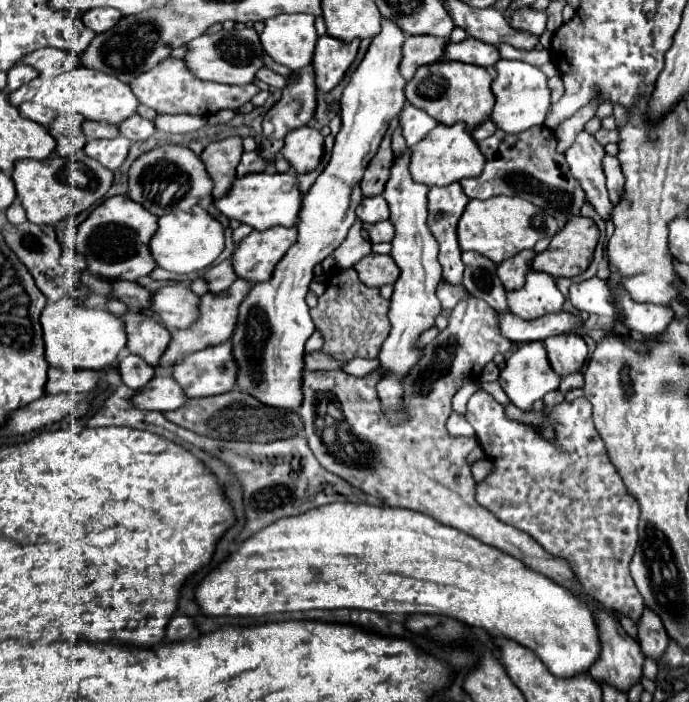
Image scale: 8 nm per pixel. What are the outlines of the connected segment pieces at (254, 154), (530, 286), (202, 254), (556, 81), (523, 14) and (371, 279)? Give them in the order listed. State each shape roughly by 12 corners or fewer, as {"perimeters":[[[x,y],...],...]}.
{"perimeters":[[[259,149],[243,153],[237,175],[275,169]],[[529,271],[507,291],[509,311],[537,319],[559,313],[565,297],[547,273]],[[203,209],[159,217],[157,267],[203,271],[223,251],[223,227]],[[559,75],[549,79],[551,103],[563,95],[563,81]],[[515,9],[511,27],[541,35],[547,13],[531,9]],[[369,253],[353,269],[367,287],[395,283],[391,255]]]}

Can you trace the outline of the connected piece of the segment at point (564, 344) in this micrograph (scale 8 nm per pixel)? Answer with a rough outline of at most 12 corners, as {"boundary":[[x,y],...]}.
{"boundary":[[579,333],[547,337],[559,377],[579,371],[589,353]]}

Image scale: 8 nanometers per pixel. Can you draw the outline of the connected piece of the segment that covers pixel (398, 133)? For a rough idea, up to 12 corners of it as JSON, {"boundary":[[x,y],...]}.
{"boundary":[[398,125],[392,134],[392,149],[395,157],[401,156],[407,147]]}

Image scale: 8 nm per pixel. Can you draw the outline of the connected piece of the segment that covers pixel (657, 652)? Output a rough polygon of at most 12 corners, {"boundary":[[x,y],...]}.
{"boundary":[[649,609],[639,619],[639,643],[647,657],[659,661],[669,637]]}

